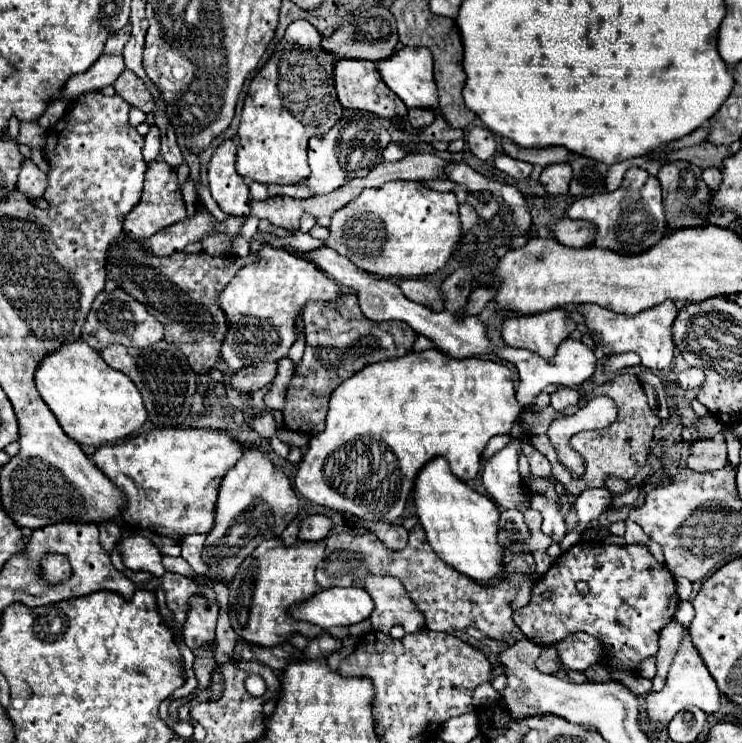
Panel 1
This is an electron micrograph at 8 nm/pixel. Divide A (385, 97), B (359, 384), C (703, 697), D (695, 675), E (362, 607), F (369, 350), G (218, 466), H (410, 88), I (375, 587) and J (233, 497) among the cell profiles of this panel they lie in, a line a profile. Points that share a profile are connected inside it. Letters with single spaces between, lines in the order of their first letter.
A
B
C D
E
F
G
H
I
J

